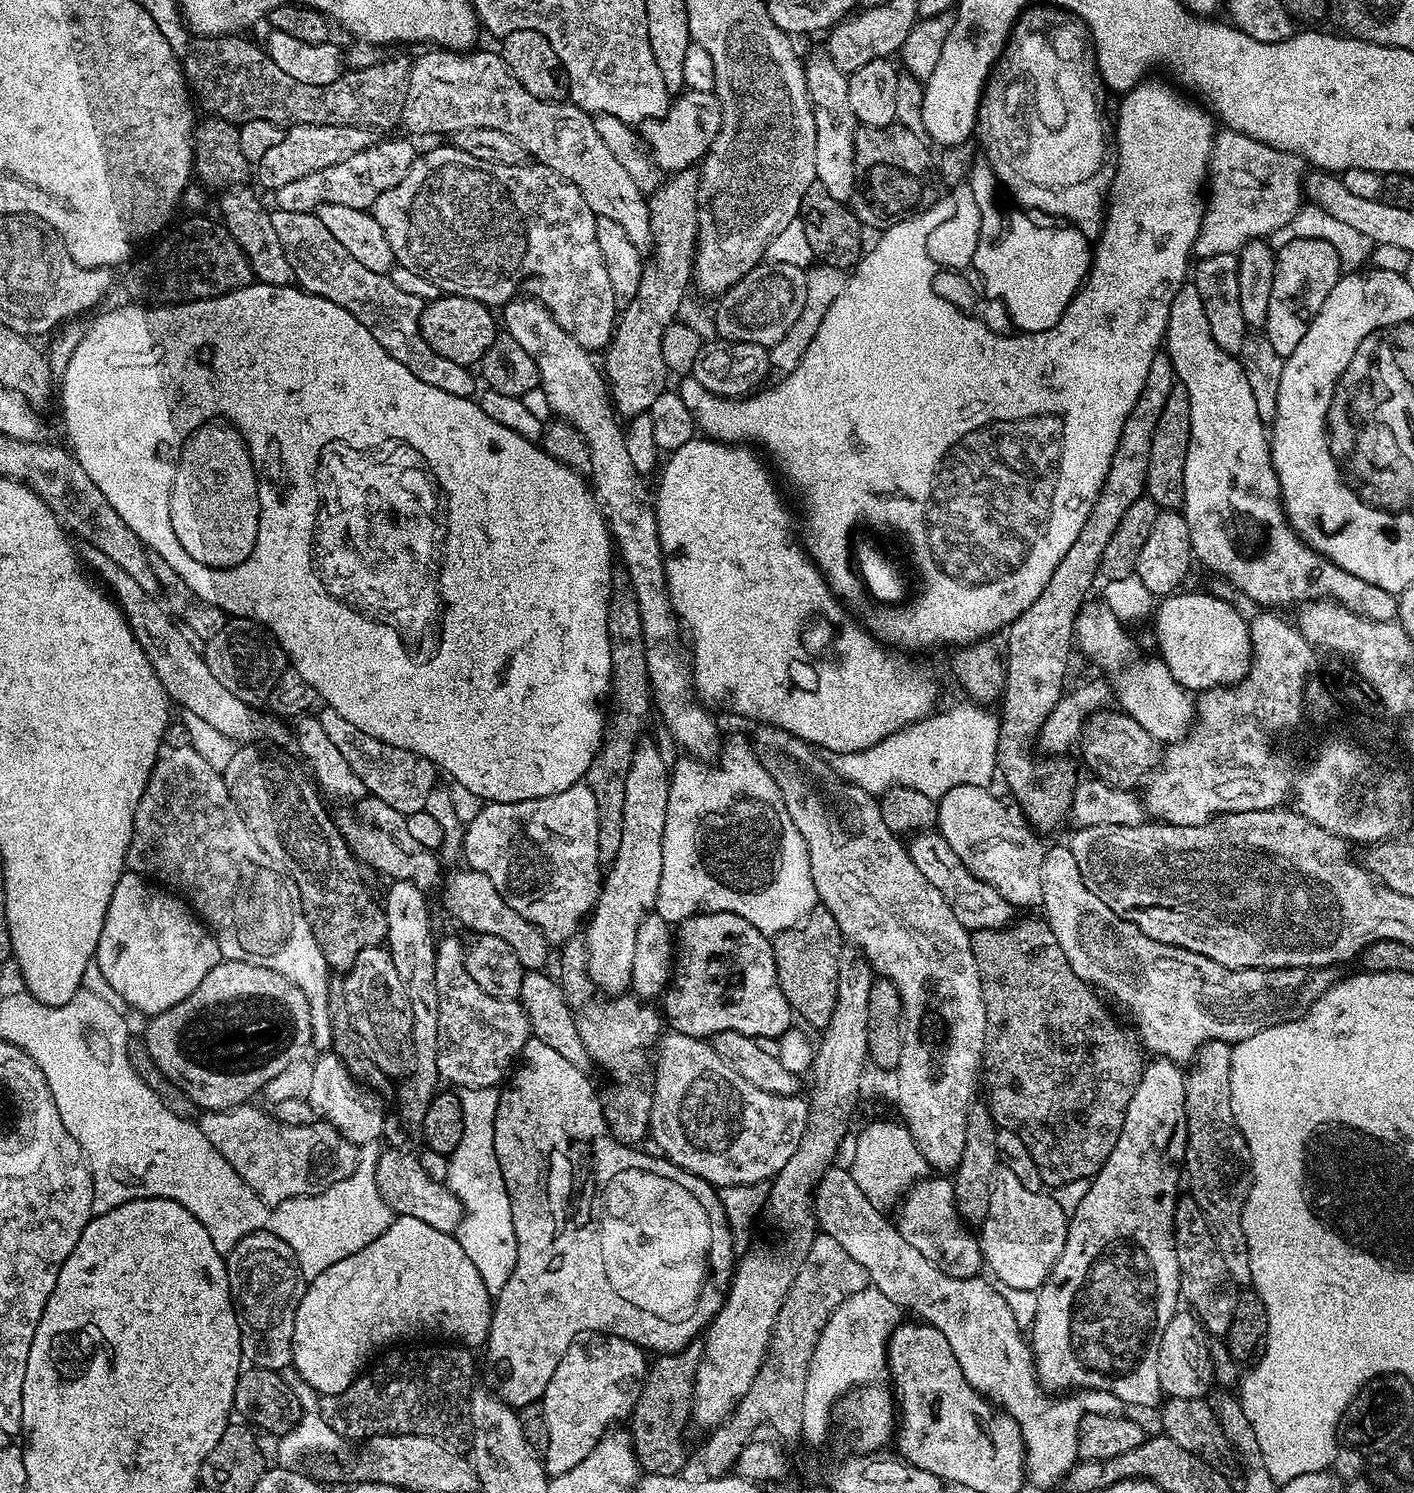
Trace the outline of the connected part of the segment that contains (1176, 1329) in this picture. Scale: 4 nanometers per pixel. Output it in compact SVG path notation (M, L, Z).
M1180 1310L1160 1335L1156 1369L1160 1391L1173 1400L1198 1400L1209 1395L1212 1384L1212 1356L1208 1353L1209 1337L1191 1311Z

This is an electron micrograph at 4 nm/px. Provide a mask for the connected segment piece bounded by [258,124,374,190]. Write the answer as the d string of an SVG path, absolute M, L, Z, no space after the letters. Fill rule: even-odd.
M294 125L283 133L281 141L266 151L258 163L260 184L269 190L286 186L286 182L298 182L314 170L326 170L358 150L366 150L374 143L374 132L371 128L359 128L348 125Z

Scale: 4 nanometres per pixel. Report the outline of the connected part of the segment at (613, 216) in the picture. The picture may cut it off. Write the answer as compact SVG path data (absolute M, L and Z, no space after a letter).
M424 50L416 61L412 60L409 74L408 93L405 94L405 102L403 109L402 124L408 127L412 132L429 132L432 136L440 136L451 134L460 130L469 130L475 127L489 127L490 130L500 130L503 134L508 134L511 138L516 139L525 148L527 155L531 157L537 164L544 164L550 170L554 170L554 174L558 174L562 178L566 178L566 182L570 182L574 186L578 186L578 190L582 190L582 198L586 198L586 206L590 206L590 210L602 218L610 218L610 222L618 222L618 226L622 226L622 230L626 230L626 238L630 238L630 242L634 242L634 246L641 250L648 250L652 247L652 231L650 230L650 214L648 213L648 202L646 192L640 189L641 185L629 174L626 166L622 166L622 162L618 162L618 158L610 150L610 146L606 146L606 142L602 138L602 134L598 134L598 130L594 130L594 119L589 113L583 112L578 105L571 102L561 102L559 100L539 100L534 98L534 94L530 94L530 90L526 90L526 86L522 86L522 82L518 82L518 78L514 78L514 74L510 74L510 70L506 66L506 62L499 54L499 51L492 52L476 52L477 50L467 51L465 54L461 52L453 52L451 50Z

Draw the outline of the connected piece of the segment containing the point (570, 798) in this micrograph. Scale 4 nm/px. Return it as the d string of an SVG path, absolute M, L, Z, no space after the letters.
M581 782L570 786L570 790L550 794L546 798L534 798L513 804L485 803L478 816L463 829L462 860L468 863L465 865L471 871L490 878L490 882L494 882L494 890L498 890L498 894L502 894L502 898L506 898L510 907L518 910L518 914L522 914L522 918L526 918L526 922L530 922L539 932L543 932L544 939L548 941L549 945L562 946L581 931L586 917L596 906L596 899L600 897L602 865L598 854L598 802L594 802L594 794L588 788L587 783Z

